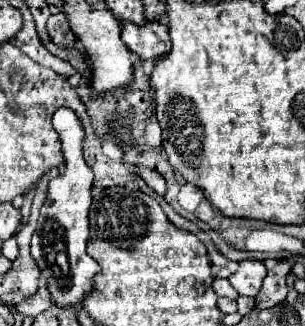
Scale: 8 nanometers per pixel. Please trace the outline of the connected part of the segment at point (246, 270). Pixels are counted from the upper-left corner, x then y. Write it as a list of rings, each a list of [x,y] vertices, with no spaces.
[[[241,261],[239,269],[229,277],[229,281],[239,291],[239,295],[247,295],[255,299],[263,285],[265,275],[267,269],[261,261]]]

